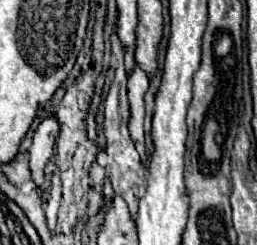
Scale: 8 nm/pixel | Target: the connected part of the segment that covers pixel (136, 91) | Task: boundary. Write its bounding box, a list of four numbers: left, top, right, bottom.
[128,68,148,162]

